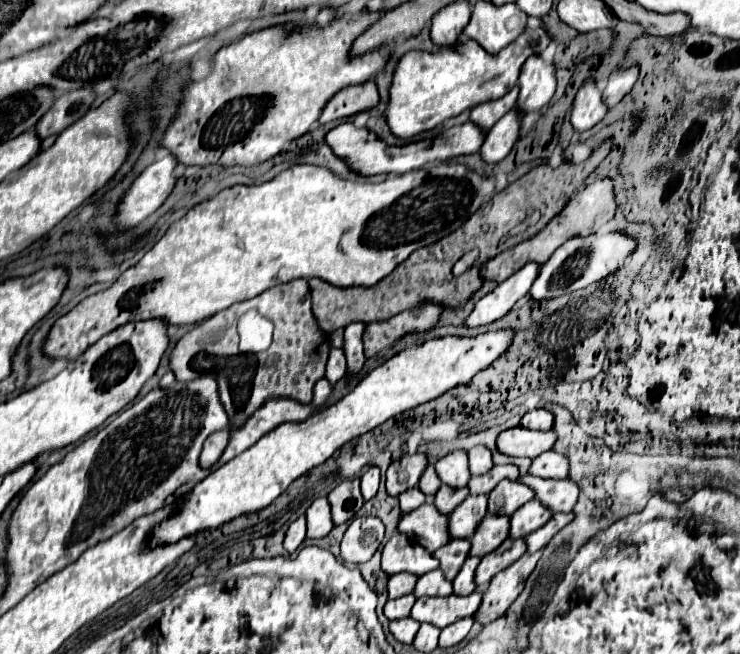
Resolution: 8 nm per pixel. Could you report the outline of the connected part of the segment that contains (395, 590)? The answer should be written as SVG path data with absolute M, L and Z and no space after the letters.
M400 573L400 575L392 575L388 581L388 597L390 599L398 599L402 595L408 595L414 591L416 585L416 575L408 575L408 573Z

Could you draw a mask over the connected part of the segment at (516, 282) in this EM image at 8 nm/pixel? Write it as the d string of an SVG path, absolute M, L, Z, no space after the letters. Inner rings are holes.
M528 263L524 265L520 271L516 271L510 279L502 281L496 285L494 291L490 291L486 297L482 297L474 311L468 315L468 319L464 321L466 327L480 327L480 325L490 325L498 319L504 317L504 313L518 301L522 299L530 285L534 283L536 275L538 275L540 265L536 263Z

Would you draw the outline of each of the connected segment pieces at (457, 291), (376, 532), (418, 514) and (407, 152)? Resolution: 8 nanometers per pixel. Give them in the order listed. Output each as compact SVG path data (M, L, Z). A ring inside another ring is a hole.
M606 141L600 149L596 149L584 163L572 165L562 163L558 169L552 169L548 165L538 165L532 171L528 171L518 181L510 183L506 189L496 193L488 203L476 211L466 223L462 223L452 235L446 235L444 239L422 247L420 251L414 251L392 275L384 277L374 287L348 287L340 289L334 287L322 279L310 279L310 295L312 295L312 313L316 315L316 323L320 323L322 331L330 335L332 331L346 327L354 321L362 323L374 323L394 317L400 311L406 311L420 301L434 301L444 305L460 305L466 303L468 297L484 283L478 277L478 267L496 257L498 253L534 237L544 225L548 225L548 219L556 215L568 201L568 197L582 185L582 181L598 167L598 163L610 153L610 141ZM470 249L480 249L480 259L468 273L454 277L452 267L454 263Z
M356 517L344 533L340 551L346 563L366 563L384 539L384 523L376 517Z
M432 501L424 503L412 513L402 515L398 531L408 535L410 539L416 539L416 543L426 547L430 553L434 553L452 539L448 533L448 517L436 511Z
M468 121L468 123L452 127L448 131L430 133L418 141L412 141L412 143L388 145L388 143L380 141L368 129L358 129L352 123L342 123L342 125L334 127L332 131L328 131L326 143L332 147L332 151L338 155L338 159L342 159L358 175L370 177L370 175L378 175L378 173L390 173L390 171L404 175L404 173L408 173L412 169L420 169L422 165L432 163L432 161L446 161L446 159L458 157L458 155L478 153L480 145L484 143L484 133L480 131L480 127L476 127L474 123Z

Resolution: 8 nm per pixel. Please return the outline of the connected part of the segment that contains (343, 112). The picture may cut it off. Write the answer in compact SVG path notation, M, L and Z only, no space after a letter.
M374 81L344 87L326 103L318 121L322 125L326 125L326 123L336 121L336 119L346 119L350 115L356 115L360 111L376 107L378 101L380 101L380 97L378 97L378 89L376 89Z

